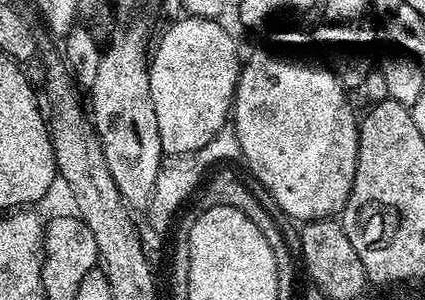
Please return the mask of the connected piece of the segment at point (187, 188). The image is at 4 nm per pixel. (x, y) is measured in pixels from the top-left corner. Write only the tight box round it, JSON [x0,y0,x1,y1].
[145,126,241,232]

